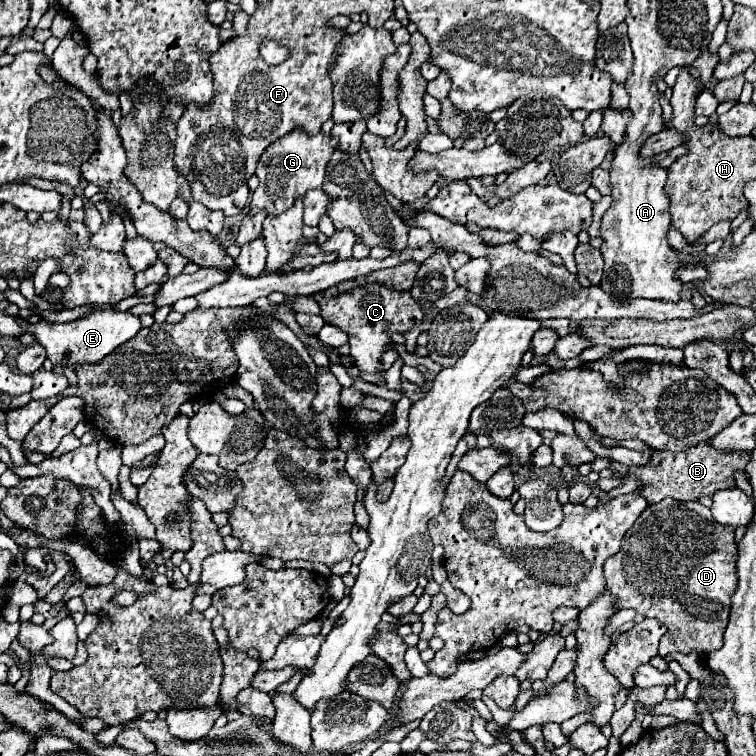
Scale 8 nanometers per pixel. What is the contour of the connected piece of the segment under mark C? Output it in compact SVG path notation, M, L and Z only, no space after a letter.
M380 283L362 285L336 297L324 297L324 293L316 293L314 299L320 305L322 319L348 333L352 347L350 355L362 373L382 373L380 357L386 351L386 345L392 341L392 333L404 333L422 323L422 309L408 291L394 291Z

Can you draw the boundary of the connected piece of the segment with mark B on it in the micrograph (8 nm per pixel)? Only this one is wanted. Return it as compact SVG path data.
M708 443L694 445L682 453L670 453L670 451L654 451L652 459L644 467L630 467L630 473L634 473L644 487L636 491L638 495L646 497L648 503L658 503L666 497L678 499L678 501L698 501L702 495L712 497L714 491L734 487L734 469L744 473L746 463L750 461L748 451L716 451Z

